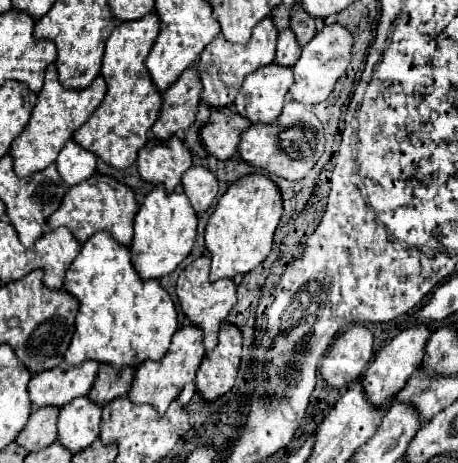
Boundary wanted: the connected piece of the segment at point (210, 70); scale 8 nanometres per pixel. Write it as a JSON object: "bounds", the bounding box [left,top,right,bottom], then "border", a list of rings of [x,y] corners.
{"bounds":[197,17,277,109],"border":[[[265,17],[255,29],[253,35],[249,39],[249,43],[245,45],[237,45],[237,43],[229,43],[221,33],[205,47],[205,51],[201,53],[201,59],[197,63],[197,71],[201,77],[201,85],[203,85],[203,93],[201,93],[201,103],[205,103],[211,109],[225,109],[233,103],[235,95],[241,89],[243,79],[257,71],[259,67],[265,67],[269,63],[273,63],[275,59],[275,45],[277,45],[277,29],[271,21],[271,17]]]}

